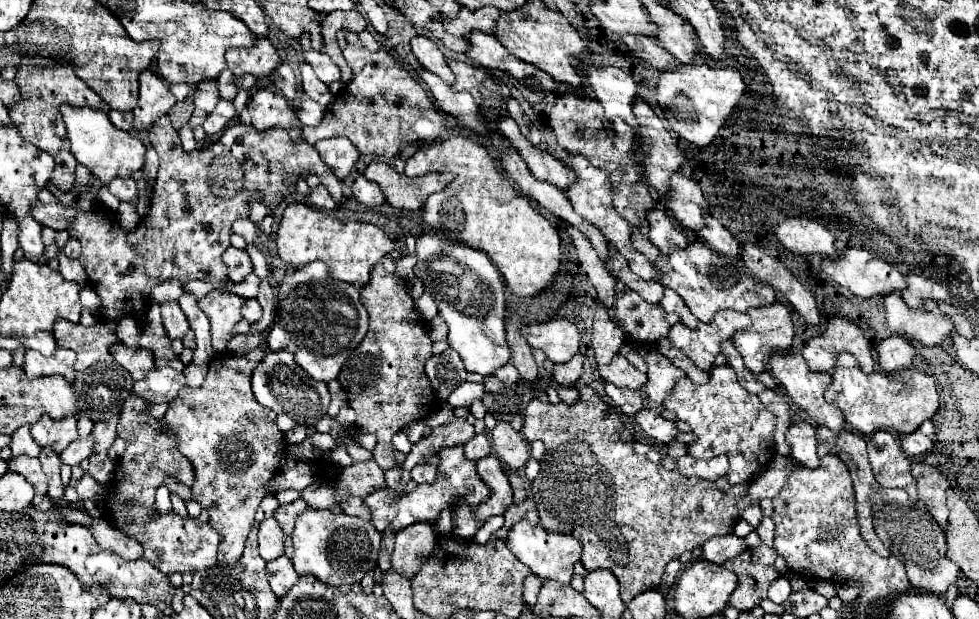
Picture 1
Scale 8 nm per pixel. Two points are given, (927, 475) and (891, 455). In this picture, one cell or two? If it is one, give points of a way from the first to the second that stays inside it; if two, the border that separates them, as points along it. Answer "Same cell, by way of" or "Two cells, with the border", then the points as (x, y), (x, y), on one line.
Two cells, with the border (912, 463), (911, 474), (913, 475), (913, 478), (915, 478), (916, 480), (919, 500)

